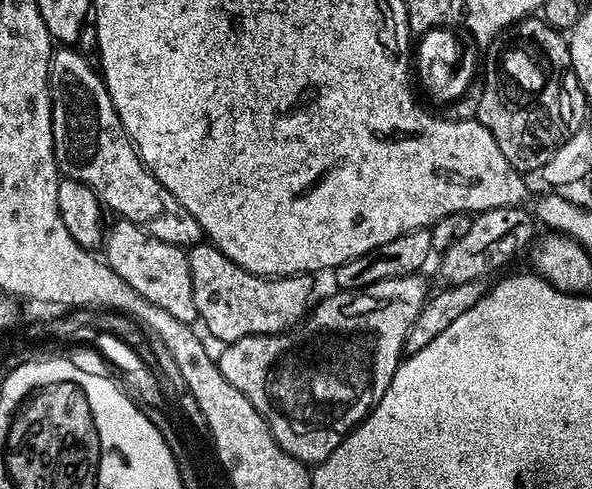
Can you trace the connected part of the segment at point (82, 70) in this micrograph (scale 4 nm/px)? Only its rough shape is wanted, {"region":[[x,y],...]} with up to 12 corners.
{"region":[[57,49],[48,87],[64,178],[151,238],[198,220],[151,174],[103,77]]}

